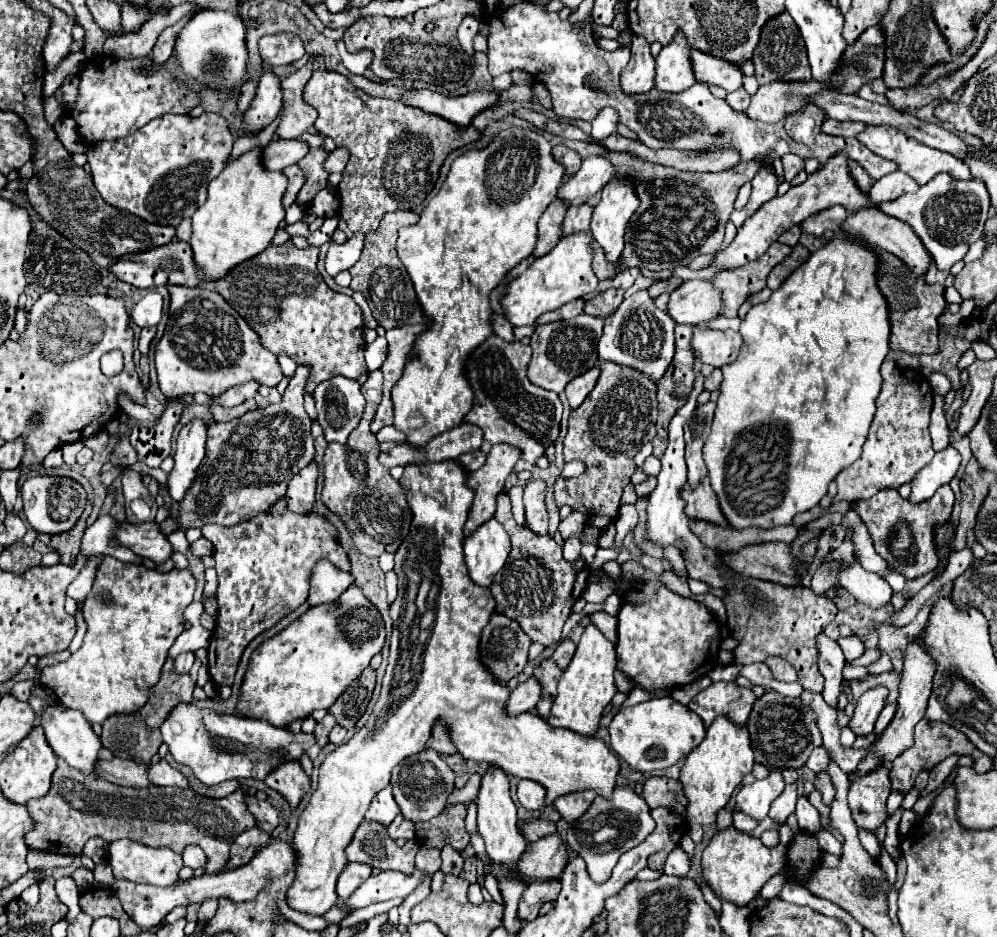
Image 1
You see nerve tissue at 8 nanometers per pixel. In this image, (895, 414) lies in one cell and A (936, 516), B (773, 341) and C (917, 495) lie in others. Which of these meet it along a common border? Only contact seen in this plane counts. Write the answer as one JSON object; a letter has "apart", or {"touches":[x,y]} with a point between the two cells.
{"A":{"touches":[875,494]},"B":{"touches":[871,421]},"C":{"touches":[923,466]}}

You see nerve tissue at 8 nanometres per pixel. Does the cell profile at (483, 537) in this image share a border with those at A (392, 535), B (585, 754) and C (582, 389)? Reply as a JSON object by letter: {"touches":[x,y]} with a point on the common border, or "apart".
{"A":"apart","B":{"touches":[466,568]},"C":"apart"}

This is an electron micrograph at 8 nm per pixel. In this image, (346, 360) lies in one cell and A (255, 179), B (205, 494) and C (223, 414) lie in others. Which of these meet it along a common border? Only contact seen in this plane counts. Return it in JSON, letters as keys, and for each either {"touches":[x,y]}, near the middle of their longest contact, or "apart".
{"A":{"touches":[242,262]},"B":{"touches":[307,375]},"C":"apart"}

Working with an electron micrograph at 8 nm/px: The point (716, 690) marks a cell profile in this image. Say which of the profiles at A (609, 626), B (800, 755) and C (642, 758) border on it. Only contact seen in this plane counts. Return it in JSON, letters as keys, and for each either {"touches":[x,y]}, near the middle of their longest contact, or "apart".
{"A":"apart","B":{"touches":[749,711]},"C":{"touches":[697,716]}}

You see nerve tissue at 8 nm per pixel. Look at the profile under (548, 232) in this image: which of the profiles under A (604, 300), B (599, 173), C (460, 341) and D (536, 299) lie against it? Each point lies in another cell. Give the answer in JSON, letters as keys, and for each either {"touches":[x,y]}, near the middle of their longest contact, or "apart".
{"A":"apart","B":{"touches":[563,201]},"C":{"touches":[536,226]},"D":{"touches":[550,250]}}

